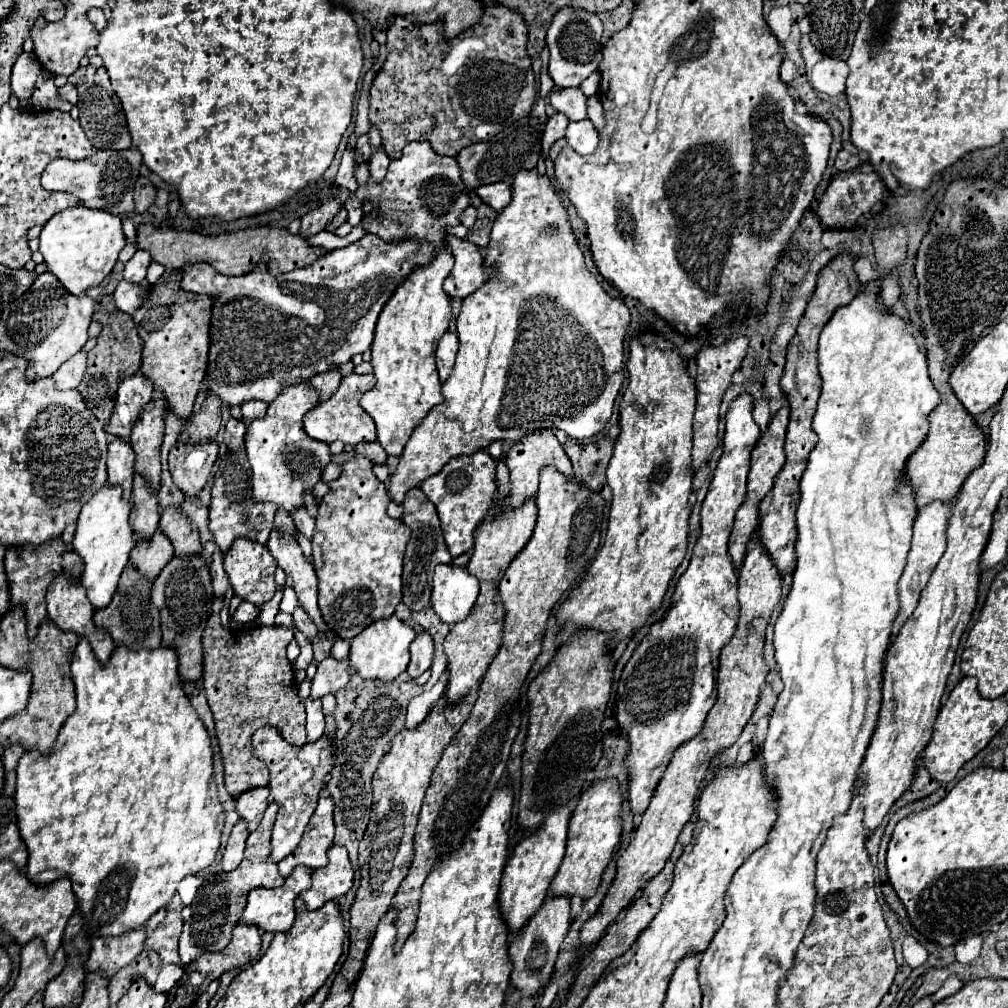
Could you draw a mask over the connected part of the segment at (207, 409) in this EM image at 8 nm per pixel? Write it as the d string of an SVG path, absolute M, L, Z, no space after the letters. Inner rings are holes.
M208 396L198 414L188 418L188 442L200 442L204 438L216 438L222 422L222 402L216 396Z

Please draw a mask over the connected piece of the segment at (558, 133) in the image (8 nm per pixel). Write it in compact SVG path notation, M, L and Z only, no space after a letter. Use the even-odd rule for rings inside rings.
M556 112L552 118L548 118L546 132L544 132L544 138L542 138L542 146L544 146L544 150L550 148L556 140L564 138L568 124L570 124L570 120L564 118L564 114L560 114L560 112Z

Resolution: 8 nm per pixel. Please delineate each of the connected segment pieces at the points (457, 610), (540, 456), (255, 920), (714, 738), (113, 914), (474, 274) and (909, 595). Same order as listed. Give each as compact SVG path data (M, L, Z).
M438 564L434 572L432 608L442 622L456 624L470 614L478 590L478 580L466 568Z
M538 430L536 434L528 434L524 438L520 438L520 442L516 442L508 452L506 452L506 464L510 468L510 504L516 508L520 506L526 498L532 498L538 490L538 474L540 474L540 468L542 466L556 466L562 474L574 474L574 468L572 468L572 462L570 458L566 456L564 448L560 446L560 442L556 440L554 432L552 430Z
M296 866L280 888L254 888L248 894L246 910L240 918L242 924L254 924L264 932L286 932L296 920L294 900L300 892L308 890L312 870Z
M752 538L748 542L748 552L738 576L738 602L740 602L740 620L736 634L732 640L722 648L720 654L720 668L718 668L718 700L714 708L710 710L706 724L700 734L696 734L690 742L684 742L676 752L666 768L656 794L648 806L648 810L642 814L642 820L630 840L630 846L624 850L624 854L618 858L616 864L616 878L604 896L598 912L584 922L580 930L580 948L590 948L594 942L598 942L604 934L604 930L618 918L618 914L632 904L636 894L652 880L660 870L664 868L666 860L670 858L674 844L678 840L680 830L684 824L692 818L696 810L696 798L702 780L706 778L706 770L712 762L712 758L718 756L720 750L730 748L738 736L742 734L744 726L748 724L758 698L760 690L768 676L768 666L764 662L764 632L770 622L770 614L774 606L778 604L782 596L782 576L774 562L770 560L768 552L764 550L762 542L758 538Z
M80 640L72 658L72 680L78 692L78 708L76 712L62 724L60 734L48 754L40 754L38 750L26 750L18 762L16 774L16 816L18 816L18 828L20 836L28 846L28 866L26 874L32 882L36 884L48 884L54 882L56 878L70 876L72 878L72 888L78 898L78 908L82 910L86 918L86 926L90 932L90 938L98 936L118 936L124 934L132 928L142 926L156 910L168 906L172 896L176 894L176 888L180 880L184 880L190 874L196 874L204 868L208 868L216 852L220 850L220 836L224 828L224 808L216 792L216 782L214 782L214 752L212 752L212 742L208 736L208 730L204 722L198 718L196 710L192 708L184 688L182 680L178 676L178 654L172 648L158 646L156 650L138 650L132 652L128 646L116 646L112 656L108 658L106 664L100 664L92 652L92 646L88 640Z
M452 234L444 238L444 248L452 252L455 263L443 283L443 289L450 298L466 298L474 290L478 290L484 280L488 280L488 268L484 268L480 248Z
M930 502L930 506L924 506L918 512L918 518L914 522L914 536L912 536L912 550L908 554L908 564L904 568L904 574L900 578L900 614L896 618L894 630L892 630L892 638L898 634L898 630L902 628L902 622L908 620L908 616L916 610L916 604L920 600L920 592L926 588L938 560L942 558L944 550L946 550L946 528L948 528L948 518L952 516L952 502Z

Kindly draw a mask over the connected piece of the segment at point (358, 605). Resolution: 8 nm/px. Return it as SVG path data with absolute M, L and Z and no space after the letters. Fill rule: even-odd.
M356 454L354 458L340 462L340 468L340 476L328 484L330 490L318 506L316 530L312 536L312 564L318 574L318 604L326 626L338 638L352 640L372 622L390 618L394 614L394 608L402 600L402 566L410 530L408 526L404 526L402 520L394 520L386 514L390 494L386 490L386 484L374 476L372 462L364 458L364 454Z

